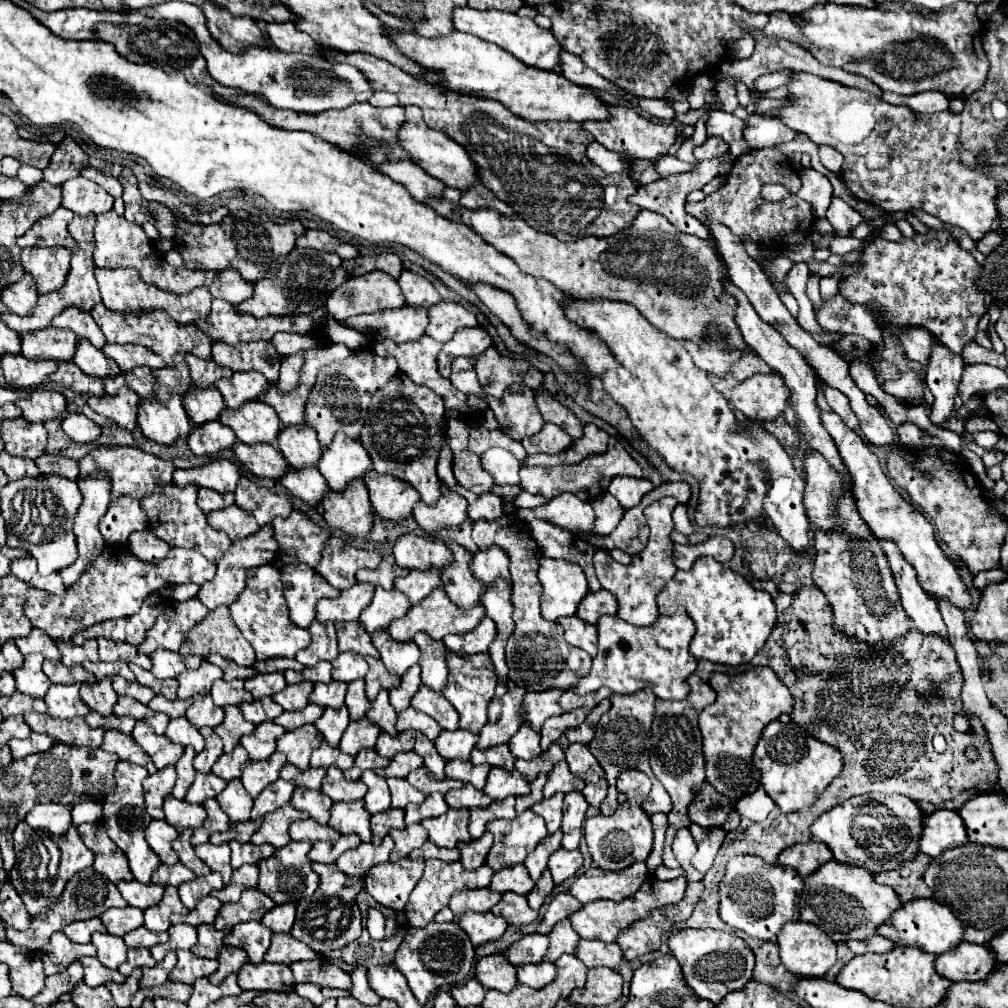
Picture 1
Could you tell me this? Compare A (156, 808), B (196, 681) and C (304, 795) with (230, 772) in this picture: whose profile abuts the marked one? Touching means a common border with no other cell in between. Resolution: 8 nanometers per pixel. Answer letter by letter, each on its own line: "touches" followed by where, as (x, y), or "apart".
A: apart
B: apart
C: apart

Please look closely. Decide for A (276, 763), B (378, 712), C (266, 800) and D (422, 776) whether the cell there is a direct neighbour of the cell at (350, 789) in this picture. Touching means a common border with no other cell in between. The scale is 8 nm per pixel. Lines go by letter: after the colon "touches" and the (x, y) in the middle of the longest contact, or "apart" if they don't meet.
A: apart
B: apart
C: apart
D: apart

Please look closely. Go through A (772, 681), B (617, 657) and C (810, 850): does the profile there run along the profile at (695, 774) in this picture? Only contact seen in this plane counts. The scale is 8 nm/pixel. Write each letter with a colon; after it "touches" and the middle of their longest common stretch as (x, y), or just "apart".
A: touches (699, 728)
B: touches (685, 696)
C: apart

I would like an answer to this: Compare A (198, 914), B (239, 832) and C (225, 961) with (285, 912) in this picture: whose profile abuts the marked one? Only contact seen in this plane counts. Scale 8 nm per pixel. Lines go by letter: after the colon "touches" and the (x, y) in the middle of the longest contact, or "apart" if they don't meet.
A: apart
B: apart
C: apart

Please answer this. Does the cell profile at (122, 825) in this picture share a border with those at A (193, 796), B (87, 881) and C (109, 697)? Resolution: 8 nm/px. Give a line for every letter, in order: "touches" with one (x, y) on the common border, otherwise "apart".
A: apart
B: apart
C: apart

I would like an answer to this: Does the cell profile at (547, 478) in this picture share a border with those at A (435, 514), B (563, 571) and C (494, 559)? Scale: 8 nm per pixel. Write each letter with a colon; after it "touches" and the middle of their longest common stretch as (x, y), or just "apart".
A: apart
B: apart
C: apart

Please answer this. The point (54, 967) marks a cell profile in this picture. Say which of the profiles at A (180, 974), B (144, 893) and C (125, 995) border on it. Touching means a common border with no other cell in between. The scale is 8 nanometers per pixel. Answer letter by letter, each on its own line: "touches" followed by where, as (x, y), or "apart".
A: apart
B: apart
C: apart

